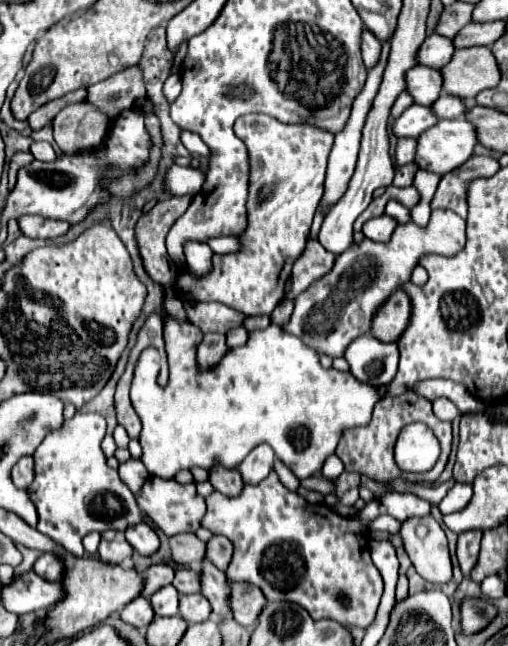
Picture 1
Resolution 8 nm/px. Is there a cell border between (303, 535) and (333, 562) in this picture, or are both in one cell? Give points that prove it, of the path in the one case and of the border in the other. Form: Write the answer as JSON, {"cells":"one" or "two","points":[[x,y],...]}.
{"cells":"one","points":[[307,542]]}

